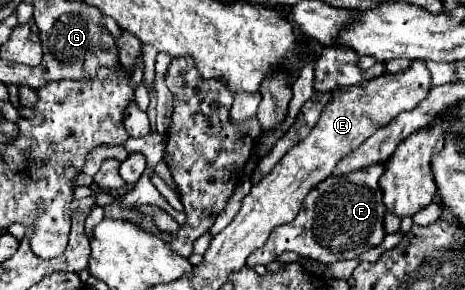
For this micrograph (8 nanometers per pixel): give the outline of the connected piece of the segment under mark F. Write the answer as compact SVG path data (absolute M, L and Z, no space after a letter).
M374 163L348 175L326 177L308 193L298 217L288 225L276 227L270 233L268 243L250 255L246 265L248 267L268 265L286 251L294 251L300 257L308 257L320 263L334 263L356 259L360 253L378 247L386 237L384 231L386 209L378 185L378 179L384 175L384 165L386 163Z

